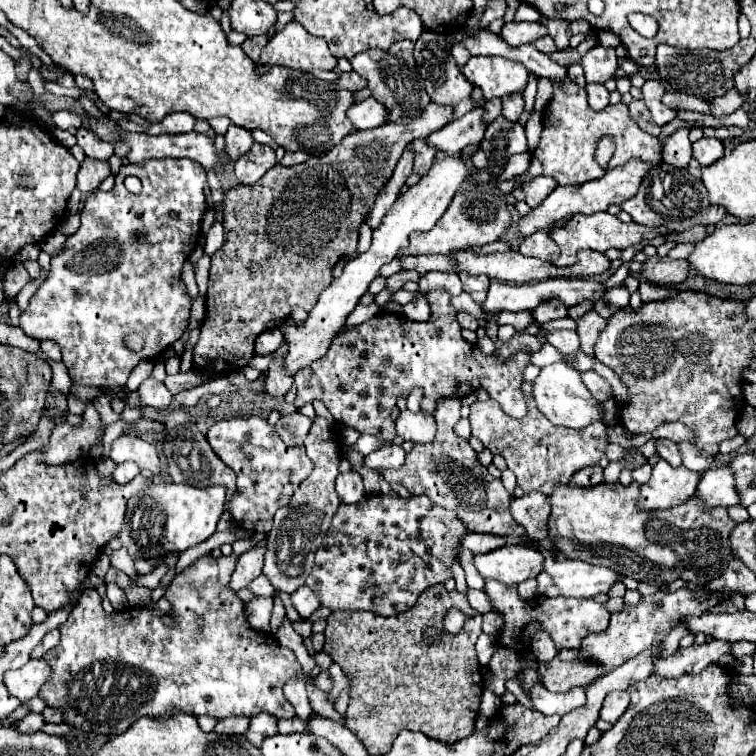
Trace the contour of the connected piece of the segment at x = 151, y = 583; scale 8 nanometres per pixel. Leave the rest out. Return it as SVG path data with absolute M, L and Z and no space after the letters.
M162 565L160 569L156 569L152 575L144 575L142 579L134 579L136 583L140 583L140 585L144 585L144 587L148 587L148 589L156 589L158 585L160 585L160 579L164 577L164 573L168 571L168 567L166 565Z

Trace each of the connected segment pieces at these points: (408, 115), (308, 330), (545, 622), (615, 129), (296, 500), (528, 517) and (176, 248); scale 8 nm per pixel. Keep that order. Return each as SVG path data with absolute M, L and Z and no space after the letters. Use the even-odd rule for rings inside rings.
M398 41L386 51L368 49L350 59L352 69L368 81L372 97L382 101L382 105L390 111L388 123L410 123L430 103L430 97L422 85L422 77L418 75L412 51L414 51L412 41Z
M448 155L448 157L438 159L432 165L432 169L422 177L422 181L418 185L410 187L404 195L398 197L398 201L392 205L390 213L386 213L386 217L382 219L382 225L378 225L378 229L372 231L372 247L366 253L358 255L356 259L350 259L350 263L346 263L342 275L336 277L322 291L318 303L308 313L308 319L304 321L304 325L300 325L300 327L284 325L282 327L284 341L288 343L286 371L290 371L290 375L294 375L298 369L302 369L302 367L310 365L312 361L316 361L316 359L326 355L334 335L344 325L346 317L354 311L354 307L358 305L358 299L366 293L370 281L378 275L380 267L390 263L398 255L398 251L408 245L410 233L428 231L428 229L432 229L436 225L436 221L442 217L442 213L450 205L452 197L456 195L458 187L466 179L468 179L468 169L466 169L464 161L460 157Z
M486 581L484 593L490 597L492 611L502 613L502 617L504 617L504 625L502 625L502 631L498 635L498 645L516 651L518 655L530 653L532 635L536 631L546 631L552 637L558 651L580 649L580 643L586 635L600 633L602 629L606 629L606 625L610 621L610 613L594 599L578 601L578 599L566 599L566 597L542 597L542 595L538 595L532 601L524 601L524 599L520 599L514 585L502 585L498 581Z
M568 77L564 81L552 81L552 85L554 85L552 99L548 101L542 113L544 131L540 135L540 143L536 151L532 153L528 171L520 175L520 183L526 183L538 175L554 177L560 185L580 185L592 179L600 179L606 173L606 169L602 169L594 161L594 149L596 149L598 139L604 135L612 135L616 139L616 153L610 159L608 169L624 165L630 157L640 157L642 161L652 163L652 165L658 165L662 161L660 159L662 147L658 145L658 139L642 131L636 125L636 121L632 121L628 105L616 103L616 105L608 105L602 111L594 111L588 105L586 89L578 87Z
M316 417L312 423L312 429L308 437L304 439L306 453L310 461L314 463L314 471L302 481L298 491L294 493L292 501L278 509L274 515L274 527L268 533L266 543L266 559L264 559L264 575L270 579L270 583L284 593L294 593L298 587L304 585L306 577L310 575L310 569L314 565L314 553L320 549L324 535L328 533L328 527L332 523L332 517L342 503L334 481L338 477L342 451L338 441L338 429L324 417Z
M530 491L524 493L520 499L512 501L512 515L518 523L526 527L526 535L530 539L546 541L546 521L550 517L550 499L544 493Z
M166 159L166 161L146 161L146 165L124 165L120 167L118 175L116 175L116 185L112 191L94 191L88 195L84 209L82 209L82 223L78 227L78 231L74 235L70 235L64 243L64 247L58 251L58 255L52 257L50 261L50 275L48 279L42 283L42 287L34 293L34 297L30 299L28 309L20 315L20 327L22 331L38 341L44 339L52 339L60 345L62 349L62 363L68 367L70 379L76 385L94 385L100 389L116 389L116 387L124 387L126 379L130 375L130 371L142 361L142 359L156 359L158 355L162 355L166 349L170 349L174 345L174 341L178 341L182 337L182 333L188 327L188 317L190 317L190 305L192 299L186 293L186 287L180 279L182 273L182 265L184 261L190 257L190 253L196 249L198 245L198 237L200 237L200 223L202 217L206 213L206 197L204 197L204 185L206 185L206 173L204 169L190 159ZM126 175L136 175L142 181L142 191L140 193L128 193L124 187L124 177ZM132 331L138 331L144 337L144 349L142 353L132 353L126 345L124 345L124 337Z

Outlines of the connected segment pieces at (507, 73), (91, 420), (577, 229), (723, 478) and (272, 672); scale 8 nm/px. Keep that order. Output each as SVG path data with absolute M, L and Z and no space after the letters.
M470 57L462 73L470 83L482 89L484 99L524 91L528 83L528 69L504 57Z
M86 405L84 423L80 427L60 423L54 427L50 443L40 449L44 461L48 465L64 465L70 461L76 461L78 457L88 455L90 445L100 441L104 435L100 425L100 415L94 409L94 405Z
M606 211L602 213L594 213L594 215L574 215L572 221L556 231L550 233L552 239L556 241L556 245L560 247L562 255L560 259L554 263L554 265L560 265L560 267L566 267L566 265L572 265L576 263L576 253L580 249L594 249L594 251L608 251L606 247L602 245L612 245L616 249L626 249L638 241L650 241L656 237L656 231L650 229L650 227L644 227L644 225L638 225L638 223L622 223L616 215L610 215Z
M728 463L708 469L702 475L696 497L704 507L732 507L738 505L738 491L734 489L734 471Z
M232 553L230 557L220 557L220 559L214 559L212 555L204 555L200 557L196 563L192 563L188 569L184 569L180 575L174 577L174 581L170 583L170 587L166 589L164 597L172 603L172 615L178 619L178 625L176 627L166 627L162 623L160 617L154 617L150 613L148 607L142 607L142 609L136 609L136 607L130 607L130 609L124 609L120 613L114 613L114 615L106 615L104 609L102 609L102 599L100 595L96 593L96 589L86 589L82 595L80 595L80 601L78 605L72 609L70 617L58 627L60 629L60 643L56 649L52 649L50 653L44 655L44 661L52 665L52 679L42 687L42 691L38 693L50 707L58 707L64 711L64 723L68 725L74 725L76 729L82 729L82 731L92 731L92 733L102 733L102 735L118 735L118 733L124 733L134 721L138 721L140 717L162 717L162 715L170 715L174 709L182 709L186 713L192 713L196 717L200 715L210 715L214 719L228 719L228 717L254 717L258 713L270 713L274 717L294 717L294 707L288 703L288 699L284 697L282 693L282 687L288 679L300 679L302 677L302 669L294 657L294 653L282 645L278 645L278 641L274 641L272 635L264 635L264 633L258 633L254 629L250 629L248 625L248 619L244 615L244 601L236 597L234 591L228 589L228 583L230 583L230 577L232 577L232 571L234 571L234 565L238 561L238 555Z

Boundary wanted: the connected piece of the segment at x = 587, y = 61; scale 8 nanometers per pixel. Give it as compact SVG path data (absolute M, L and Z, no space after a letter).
M596 45L582 57L582 67L588 83L606 83L618 71L618 57L612 47Z

